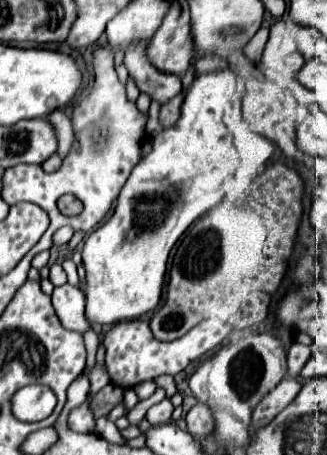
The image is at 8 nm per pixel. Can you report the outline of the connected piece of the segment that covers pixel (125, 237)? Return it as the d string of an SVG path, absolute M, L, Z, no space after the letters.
M230 69L194 77L190 93L184 99L178 123L156 135L150 155L132 169L126 185L122 187L114 215L100 229L88 235L82 249L82 261L86 267L86 319L90 323L116 325L122 321L134 321L160 307L166 263L174 243L200 215L212 209L226 195L238 167L238 151L232 145L232 137L226 125L222 123L224 113L220 109L220 97L216 95L234 91L236 75Z

